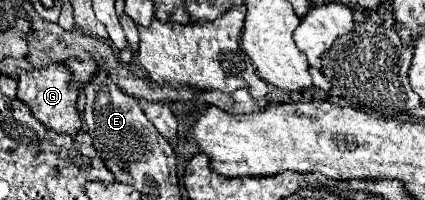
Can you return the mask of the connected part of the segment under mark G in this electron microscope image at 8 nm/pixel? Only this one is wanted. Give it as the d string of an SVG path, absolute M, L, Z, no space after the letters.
M48 64L42 68L32 68L32 70L20 70L18 78L18 100L28 104L34 112L34 116L54 132L62 134L76 134L76 130L82 126L80 114L76 110L76 98L78 98L78 88L70 84L70 70L66 64Z

